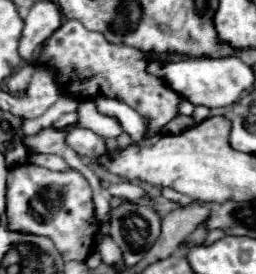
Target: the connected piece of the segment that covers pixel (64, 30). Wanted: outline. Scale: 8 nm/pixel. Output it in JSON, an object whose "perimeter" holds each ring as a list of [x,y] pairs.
{"perimeter":[[[66,20],[44,44],[44,50],[36,58],[38,64],[48,64],[56,68],[58,84],[78,100],[98,96],[100,92],[106,96],[116,96],[132,106],[136,112],[150,118],[150,136],[160,134],[164,124],[168,124],[178,114],[180,96],[162,84],[160,78],[146,74],[142,70],[142,62],[146,62],[146,54],[134,50],[130,46],[114,46],[102,38],[102,34],[86,30],[80,22]]]}

